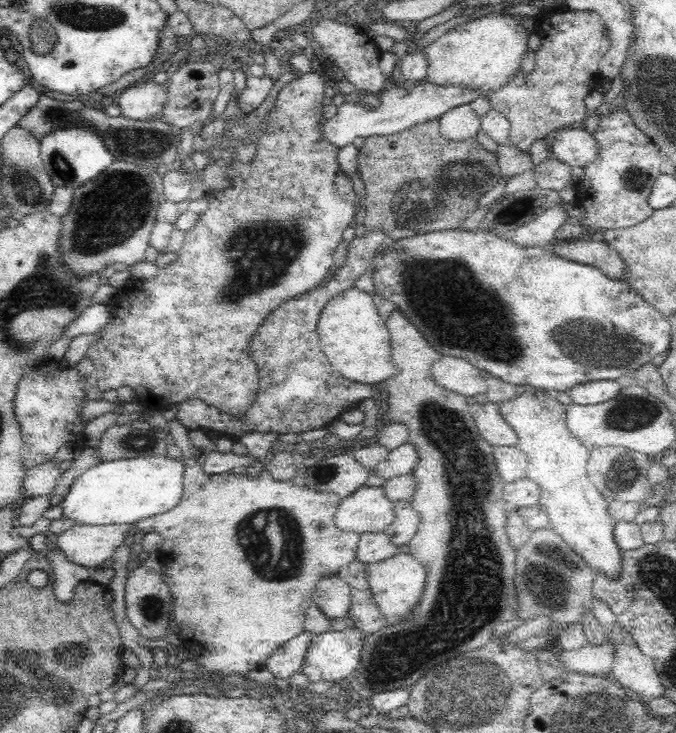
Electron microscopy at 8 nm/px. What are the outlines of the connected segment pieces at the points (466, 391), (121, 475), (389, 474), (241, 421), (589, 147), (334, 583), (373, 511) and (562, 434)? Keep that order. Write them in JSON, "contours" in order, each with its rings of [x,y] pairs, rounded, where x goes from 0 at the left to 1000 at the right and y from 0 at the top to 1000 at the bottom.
{"contours":[[[[652,486],[638,502],[638,512],[645,524],[661,533],[683,540],[704,540],[720,535],[720,521],[695,492],[685,488]]],[[[246,622],[146,630],[109,653],[92,682],[93,707],[127,718],[192,716],[263,690],[272,668],[271,628]]],[[[604,603],[577,615],[574,625],[556,636],[556,648],[574,655],[589,649],[608,648],[618,633],[615,610]]],[[[550,314],[534,322],[527,322],[518,330],[510,330],[513,336],[513,353],[487,381],[464,396],[450,398],[438,404],[435,409],[420,412],[414,420],[408,420],[399,431],[396,439],[391,439],[391,445],[385,445],[379,461],[373,464],[373,488],[376,494],[385,499],[385,532],[379,538],[379,546],[373,548],[373,554],[355,569],[340,569],[331,563],[325,563],[317,555],[308,555],[302,547],[286,543],[274,546],[262,553],[263,562],[260,570],[266,577],[272,578],[283,587],[314,588],[324,595],[337,599],[352,600],[361,592],[370,589],[407,589],[408,592],[426,592],[426,589],[456,589],[456,587],[467,587],[467,584],[484,583],[482,578],[494,576],[501,570],[503,565],[527,558],[530,551],[541,543],[553,540],[553,527],[540,525],[519,518],[509,518],[497,503],[485,497],[487,491],[475,476],[472,458],[469,454],[469,437],[473,434],[479,417],[491,405],[521,394],[527,382],[544,370],[547,357],[553,355],[553,349],[562,344],[567,333],[574,327],[572,319],[565,314]]],[[[833,175],[812,202],[814,213],[822,214],[845,229],[873,225],[885,210],[886,201],[876,183],[867,177]]],[[[509,784],[479,786],[463,805],[462,819],[485,843],[516,839],[519,805]]],[[[537,662],[500,690],[493,712],[509,727],[571,724],[584,709],[583,688],[565,664]]],[[[793,528],[777,532],[763,543],[737,551],[740,565],[760,585],[766,603],[762,606],[781,623],[777,652],[788,655],[797,664],[797,689],[809,700],[817,720],[880,780],[891,779],[899,790],[910,790],[917,780],[920,753],[908,738],[910,711],[904,707],[899,686],[882,667],[868,647],[871,614],[846,592],[837,581],[837,558],[817,535],[799,535]]]]}

